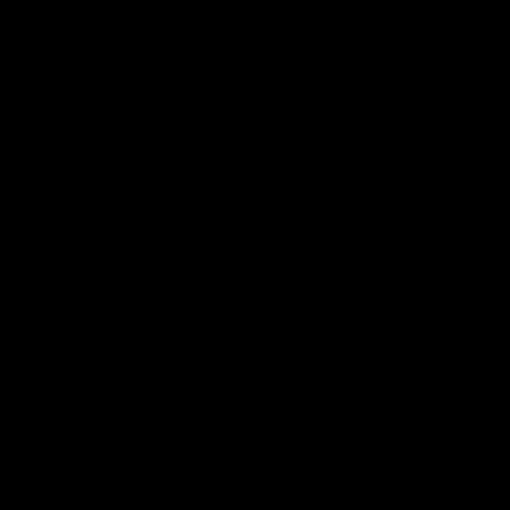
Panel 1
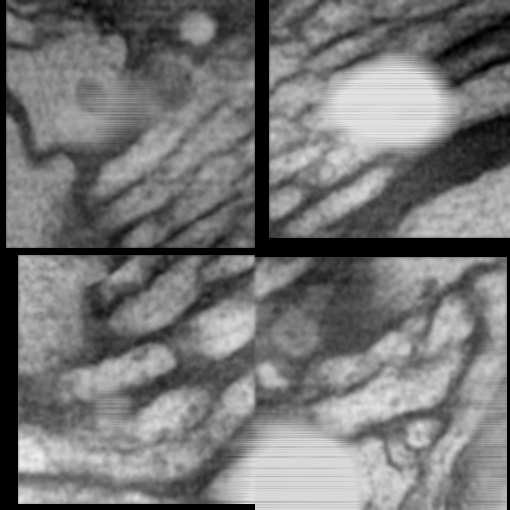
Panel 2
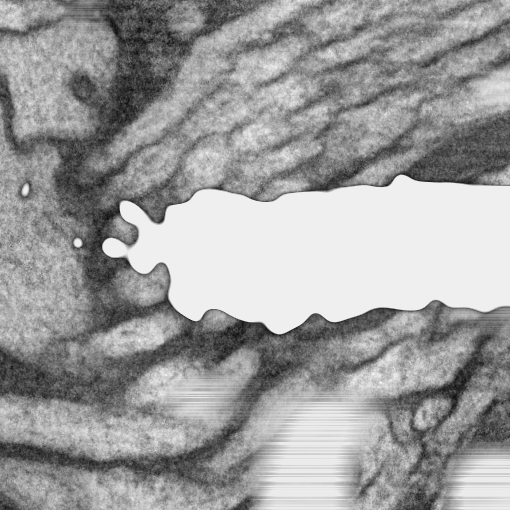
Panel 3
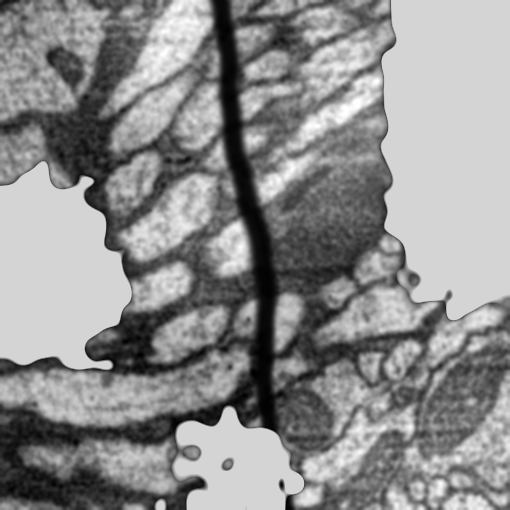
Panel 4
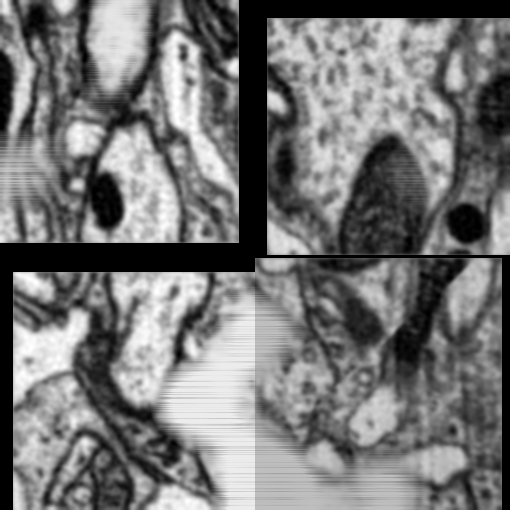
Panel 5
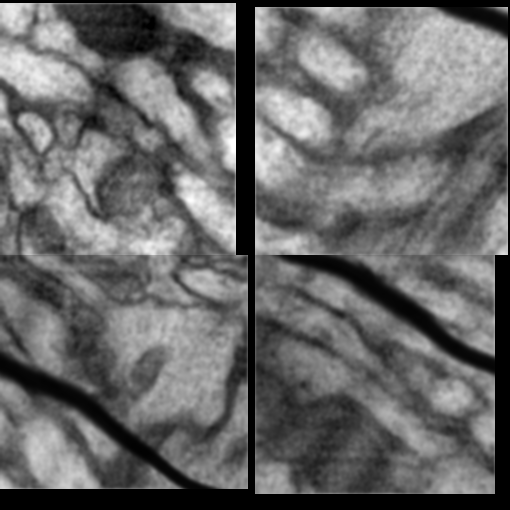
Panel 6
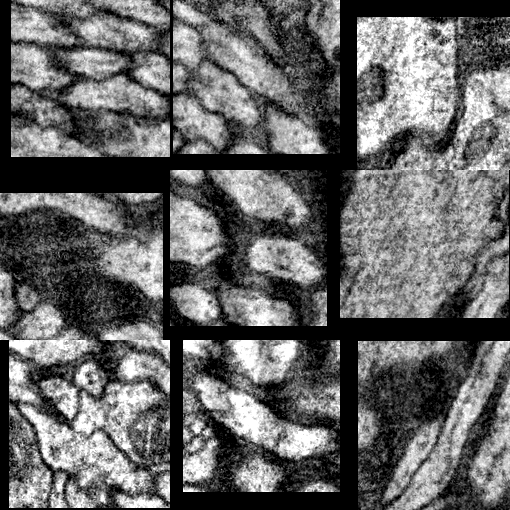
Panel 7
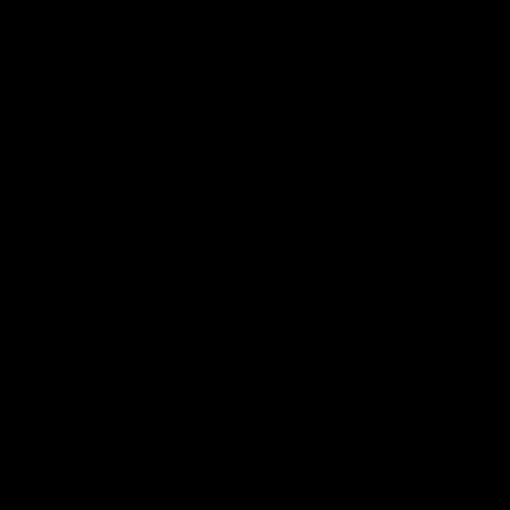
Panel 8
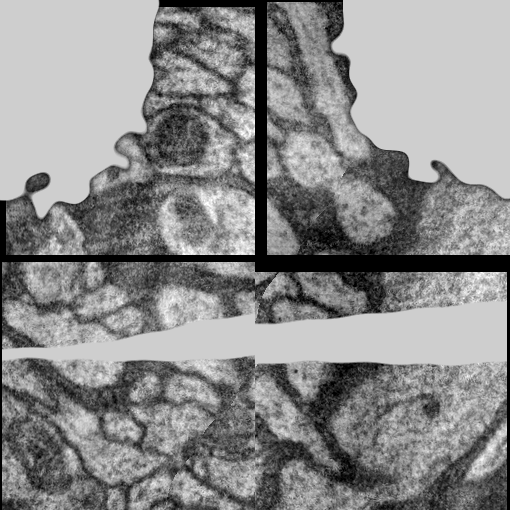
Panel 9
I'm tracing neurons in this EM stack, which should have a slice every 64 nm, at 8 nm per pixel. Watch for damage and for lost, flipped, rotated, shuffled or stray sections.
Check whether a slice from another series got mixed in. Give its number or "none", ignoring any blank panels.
5

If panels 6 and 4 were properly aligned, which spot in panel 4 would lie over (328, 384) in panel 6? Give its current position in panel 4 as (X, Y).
(376, 133)

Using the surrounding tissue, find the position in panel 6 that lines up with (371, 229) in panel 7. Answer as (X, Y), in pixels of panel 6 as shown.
(403, 40)

